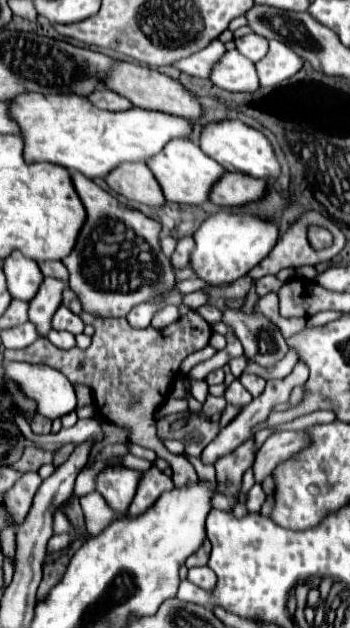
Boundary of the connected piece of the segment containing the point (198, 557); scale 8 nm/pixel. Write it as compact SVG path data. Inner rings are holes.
M204 542L204 546L192 554L188 560L186 560L186 568L194 568L194 566L206 566L208 562L208 556L210 556L210 542Z

